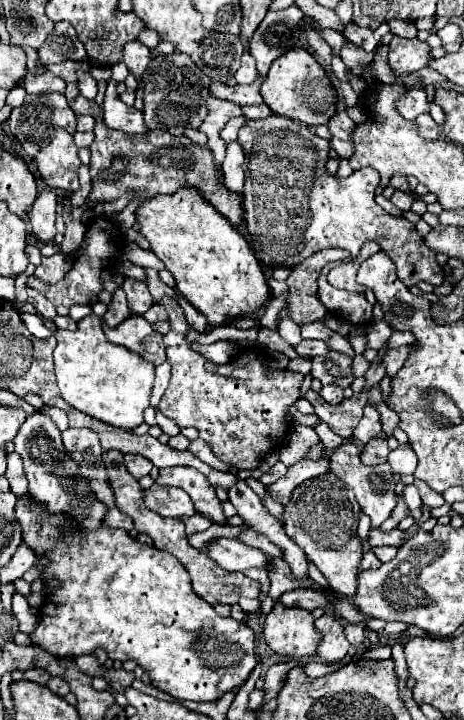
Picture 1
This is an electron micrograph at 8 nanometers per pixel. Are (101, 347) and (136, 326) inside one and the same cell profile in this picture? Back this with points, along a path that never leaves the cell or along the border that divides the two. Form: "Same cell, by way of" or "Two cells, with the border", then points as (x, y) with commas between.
Two cells, with the border (102, 319), (102, 330), (106, 334), (108, 341), (121, 345), (128, 351), (132, 351), (132, 353), (137, 353), (139, 358), (149, 361), (155, 368)

